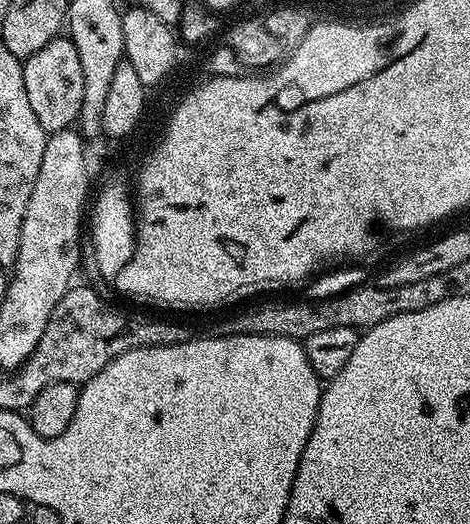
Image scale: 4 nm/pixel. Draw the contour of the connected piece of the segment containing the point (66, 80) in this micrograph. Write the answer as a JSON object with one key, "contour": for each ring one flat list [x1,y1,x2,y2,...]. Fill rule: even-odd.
{"contour":[[59,37,48,41,44,49,32,53,22,64,24,89,28,92,28,101,36,112,36,118,47,133,65,131,78,122,78,114,84,101,84,73,80,69,80,57,76,54,76,45,69,37]]}

